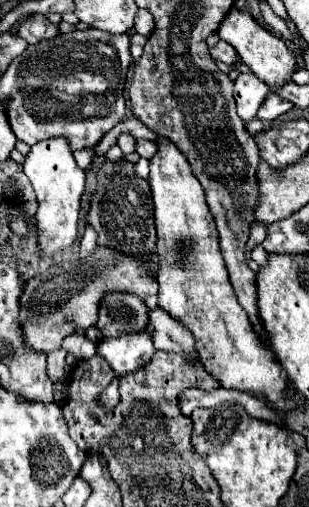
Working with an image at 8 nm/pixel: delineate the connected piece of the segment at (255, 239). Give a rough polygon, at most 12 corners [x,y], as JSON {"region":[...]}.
{"region":[[255,224],[246,243],[246,262],[253,248],[266,238],[266,224]]}

